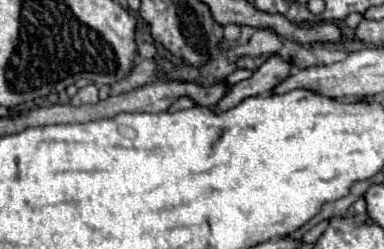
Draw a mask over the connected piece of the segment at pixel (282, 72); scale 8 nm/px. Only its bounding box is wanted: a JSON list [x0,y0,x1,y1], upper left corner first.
[214,56,292,112]

